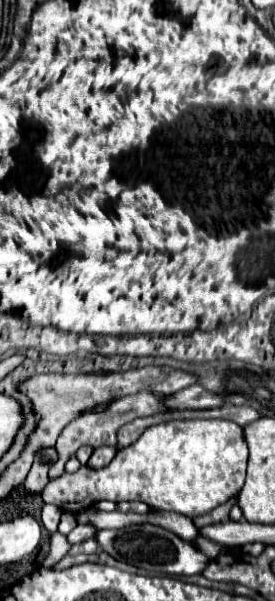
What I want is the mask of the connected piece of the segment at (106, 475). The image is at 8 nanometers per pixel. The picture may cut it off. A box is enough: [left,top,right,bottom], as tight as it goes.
[41,419,247,517]

